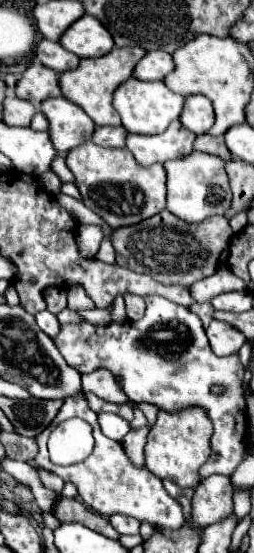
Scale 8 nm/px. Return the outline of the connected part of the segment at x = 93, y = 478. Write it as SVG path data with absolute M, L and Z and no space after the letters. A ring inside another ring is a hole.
M83 392L75 394L75 396L67 396L59 414L55 416L55 422L51 422L51 426L47 426L47 430L43 430L43 434L39 434L37 438L39 444L39 454L35 456L35 464L41 468L47 468L51 472L55 472L59 478L63 478L63 482L73 482L79 490L79 496L83 498L83 502L93 508L97 514L101 516L113 516L113 514L123 514L123 516L133 516L139 522L149 522L153 528L179 529L185 523L181 506L165 492L161 480L151 474L145 466L135 466L127 454L121 442L107 438L97 422L97 414L89 408L89 402L85 398ZM67 418L83 418L85 422L89 422L93 426L93 434L95 434L95 450L79 464L73 466L57 466L49 460L47 454L47 438L49 432L63 420Z

